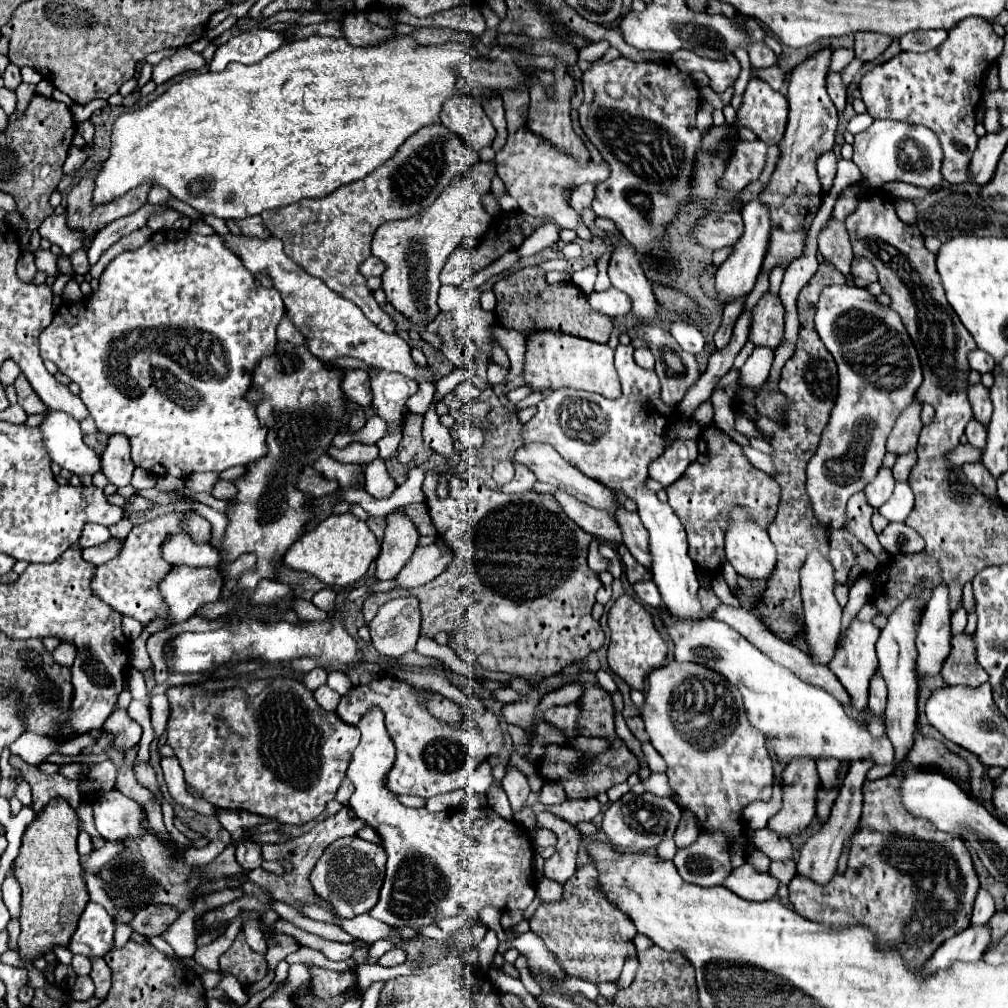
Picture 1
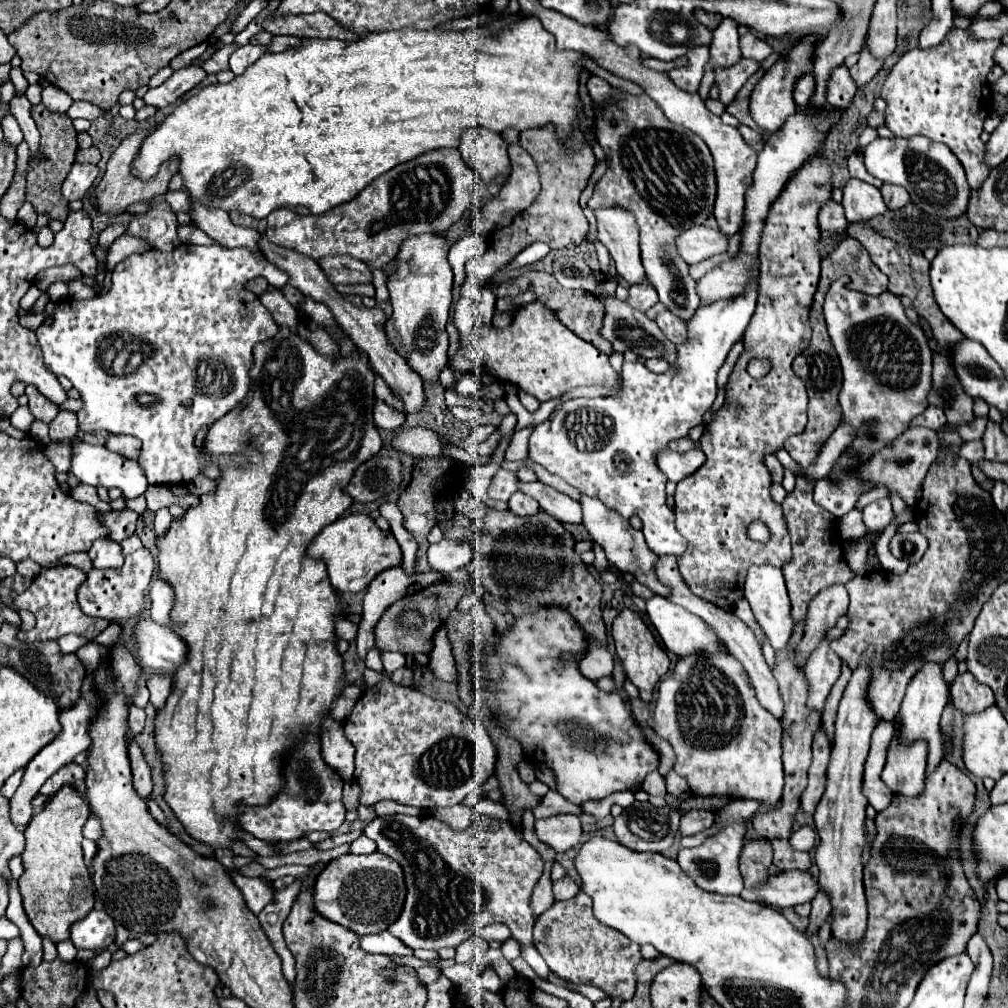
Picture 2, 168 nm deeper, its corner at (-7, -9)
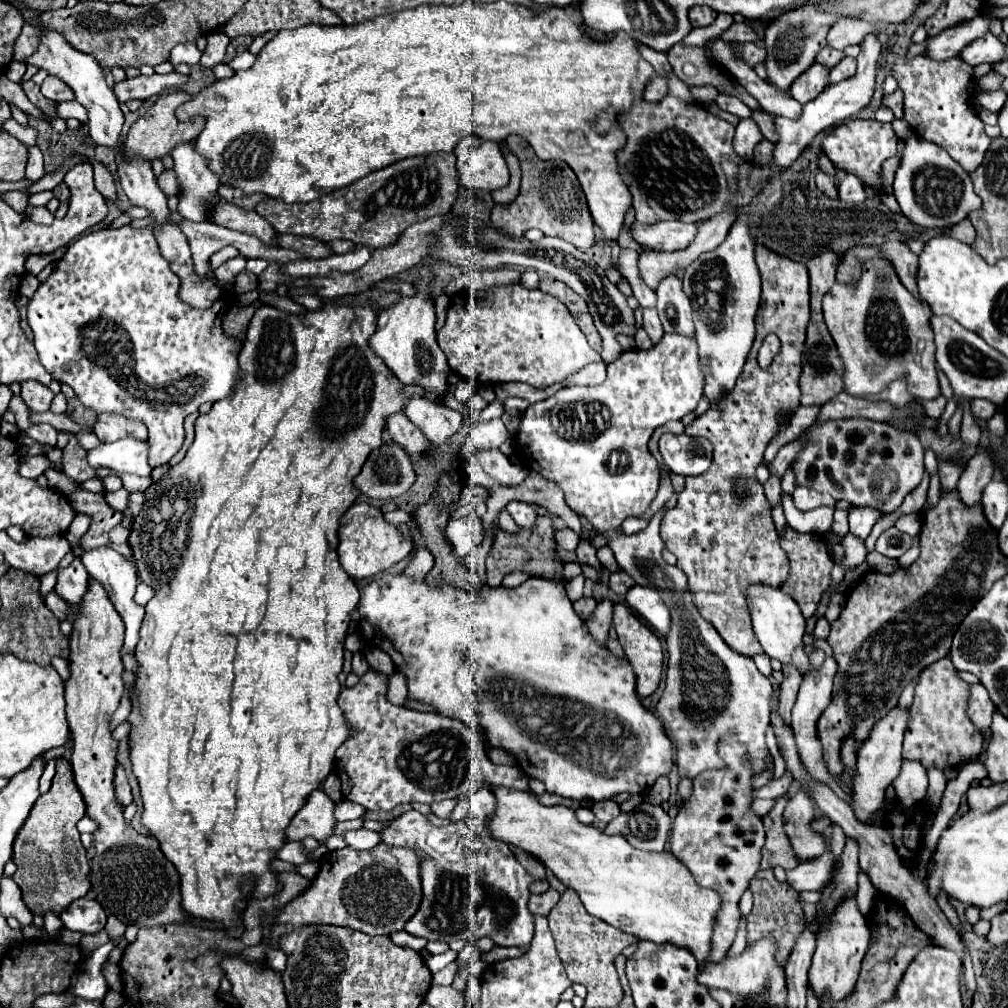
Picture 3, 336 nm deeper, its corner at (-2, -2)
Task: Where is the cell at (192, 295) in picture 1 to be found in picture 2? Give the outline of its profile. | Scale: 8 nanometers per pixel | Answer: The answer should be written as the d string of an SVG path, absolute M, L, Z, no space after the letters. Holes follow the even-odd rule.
M180 244L174 252L170 254L162 254L160 250L146 250L142 254L132 254L128 258L124 258L122 262L118 262L112 270L112 286L104 296L96 296L90 300L76 300L76 298L62 298L56 304L56 310L52 314L52 322L44 322L38 330L38 344L42 348L44 354L44 364L46 368L56 374L56 376L66 376L72 386L80 392L82 398L82 408L78 410L78 426L80 430L92 432L92 430L108 430L112 434L130 434L142 440L142 454L140 454L140 466L146 472L146 478L150 484L188 484L192 478L196 478L200 474L200 460L206 460L208 464L214 464L218 468L226 468L226 466L240 466L242 462L246 462L246 458L250 458L252 454L234 454L234 456L222 456L218 460L214 460L214 456L210 456L204 448L198 450L194 446L194 436L202 426L210 426L212 422L216 422L218 418L222 418L224 414L228 414L232 408L236 408L240 404L240 400L244 398L244 394L248 392L250 386L250 378L248 378L248 370L254 362L252 358L252 348L266 340L272 338L278 330L278 324L270 318L270 314L266 314L266 308L262 306L262 302L258 302L258 296L248 292L244 288L244 284L248 280L264 277L268 284L277 289L281 289L288 283L288 277L285 272L278 269L274 264L268 262L262 254L254 254L250 248L222 248L222 246L194 246L194 244Z

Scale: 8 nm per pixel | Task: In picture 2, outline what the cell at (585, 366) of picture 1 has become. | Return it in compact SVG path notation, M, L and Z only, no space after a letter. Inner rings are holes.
M540 300L522 304L510 326L474 326L468 340L450 362L452 370L482 376L482 370L500 382L508 382L538 402L552 400L578 386L616 386L616 372L606 354L570 332Z

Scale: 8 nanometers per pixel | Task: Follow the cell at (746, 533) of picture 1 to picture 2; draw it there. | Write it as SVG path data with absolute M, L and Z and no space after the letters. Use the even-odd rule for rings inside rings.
M752 566L748 570L746 584L744 584L744 598L748 600L748 604L754 612L760 628L764 630L770 646L774 650L784 650L790 636L792 636L794 620L790 616L790 598L788 598L788 592L786 592L782 570L778 570L774 566Z

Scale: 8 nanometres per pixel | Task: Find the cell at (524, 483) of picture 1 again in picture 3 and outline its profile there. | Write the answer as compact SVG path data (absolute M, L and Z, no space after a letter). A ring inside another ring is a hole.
M511 501L505 509L511 513L511 517L515 519L515 523L517 523L519 527L525 527L525 529L533 527L537 513L535 513L535 509L533 509L531 503L525 503L525 501Z

